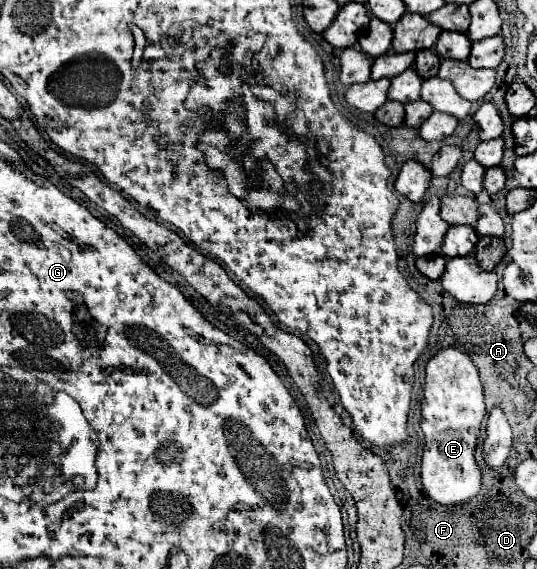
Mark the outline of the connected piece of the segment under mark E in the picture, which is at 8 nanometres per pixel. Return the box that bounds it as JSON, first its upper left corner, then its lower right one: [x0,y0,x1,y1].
[421,348,483,504]

